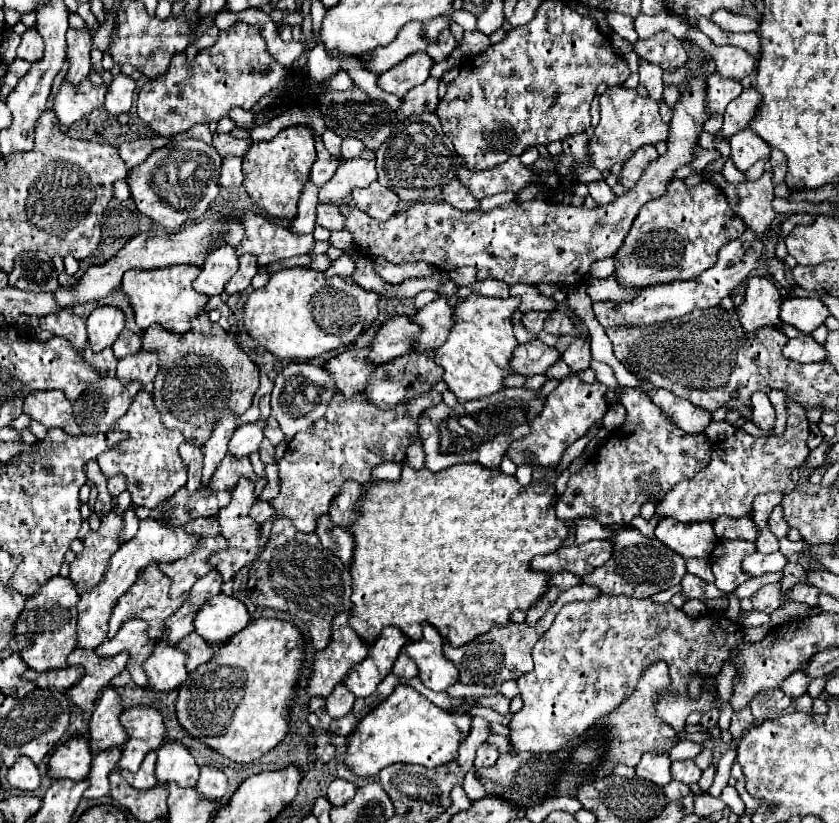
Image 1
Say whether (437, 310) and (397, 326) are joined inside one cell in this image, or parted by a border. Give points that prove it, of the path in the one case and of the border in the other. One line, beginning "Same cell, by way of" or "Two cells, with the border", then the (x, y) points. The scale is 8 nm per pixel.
Two cells, with the border (412, 318), (412, 321), (421, 324), (421, 326), (423, 327), (423, 334), (420, 335), (419, 339), (416, 339), (416, 344), (414, 344), (413, 350)

